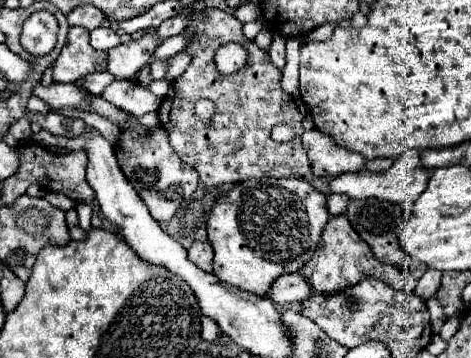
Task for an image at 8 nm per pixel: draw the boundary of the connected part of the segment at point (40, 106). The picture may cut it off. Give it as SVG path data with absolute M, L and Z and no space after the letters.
M33 95L28 100L27 109L42 115L46 115L51 111L51 108L43 100Z

